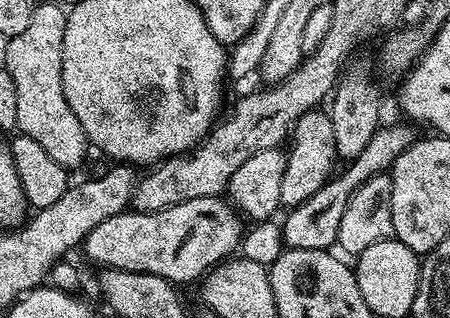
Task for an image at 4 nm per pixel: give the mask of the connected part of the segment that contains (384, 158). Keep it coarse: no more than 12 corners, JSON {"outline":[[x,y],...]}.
{"outline":[[380,127],[343,177],[281,218],[283,246],[329,250],[354,190],[415,139]]}

